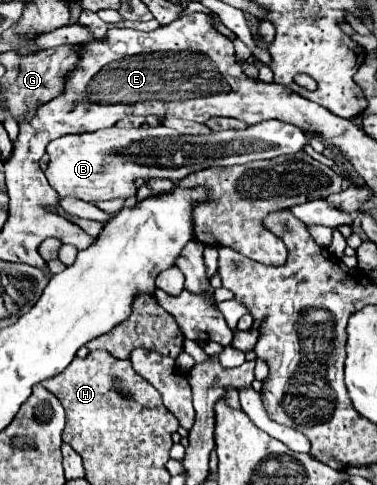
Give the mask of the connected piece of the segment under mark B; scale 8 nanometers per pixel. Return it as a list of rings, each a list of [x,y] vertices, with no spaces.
[[[262,121],[242,131],[222,131],[210,137],[192,137],[168,131],[168,127],[138,127],[118,129],[108,127],[94,133],[64,135],[50,141],[50,165],[46,169],[48,183],[60,193],[60,197],[76,197],[88,203],[108,201],[116,197],[130,197],[137,193],[134,181],[150,177],[168,177],[180,181],[186,175],[208,167],[230,167],[238,163],[250,163],[256,159],[270,159],[278,155],[292,155],[302,151],[308,143],[306,129],[298,129],[288,121]]]

